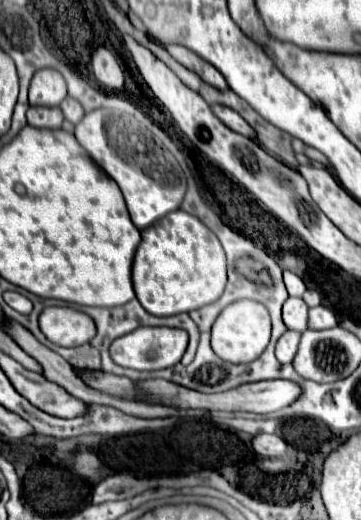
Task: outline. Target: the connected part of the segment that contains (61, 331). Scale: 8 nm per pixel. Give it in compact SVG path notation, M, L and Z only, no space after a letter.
M45 307L39 315L39 327L59 347L79 347L95 337L93 319L71 307Z

